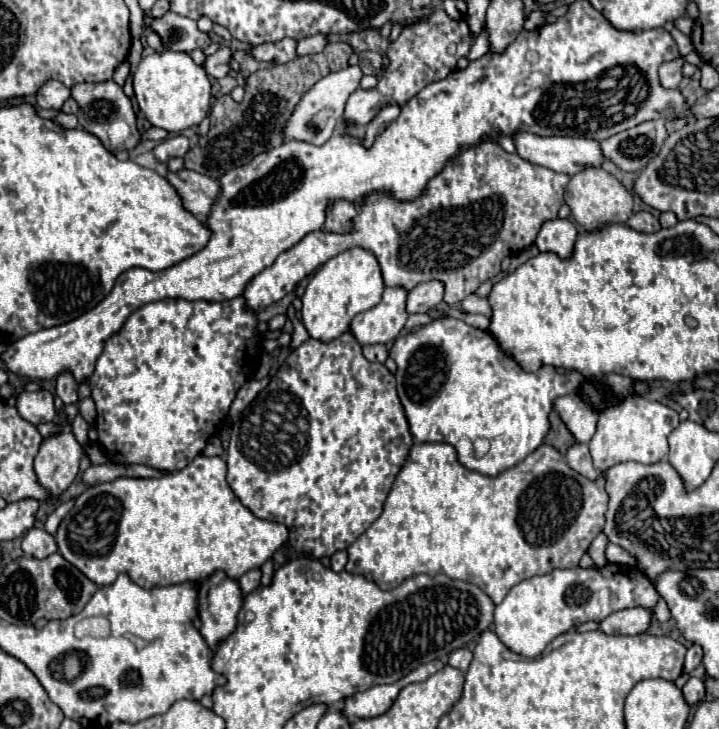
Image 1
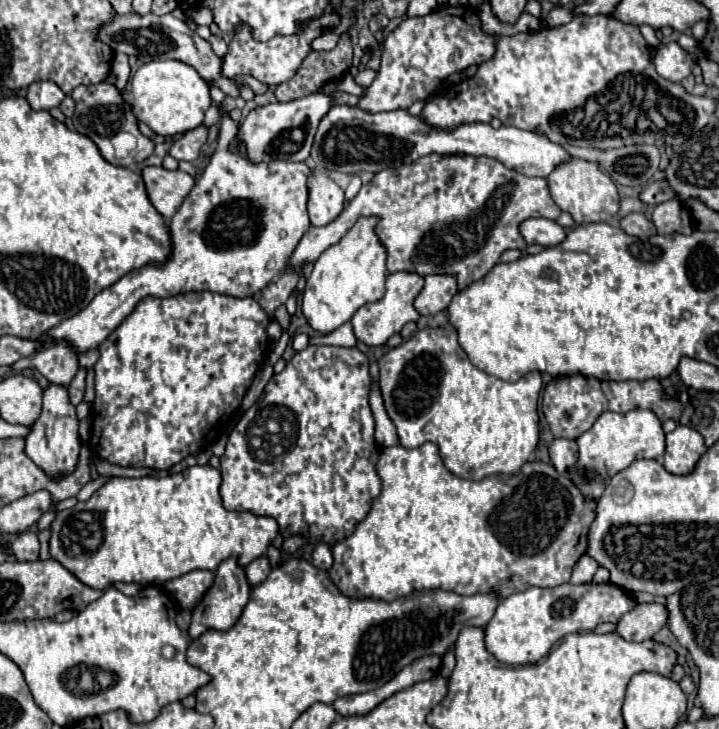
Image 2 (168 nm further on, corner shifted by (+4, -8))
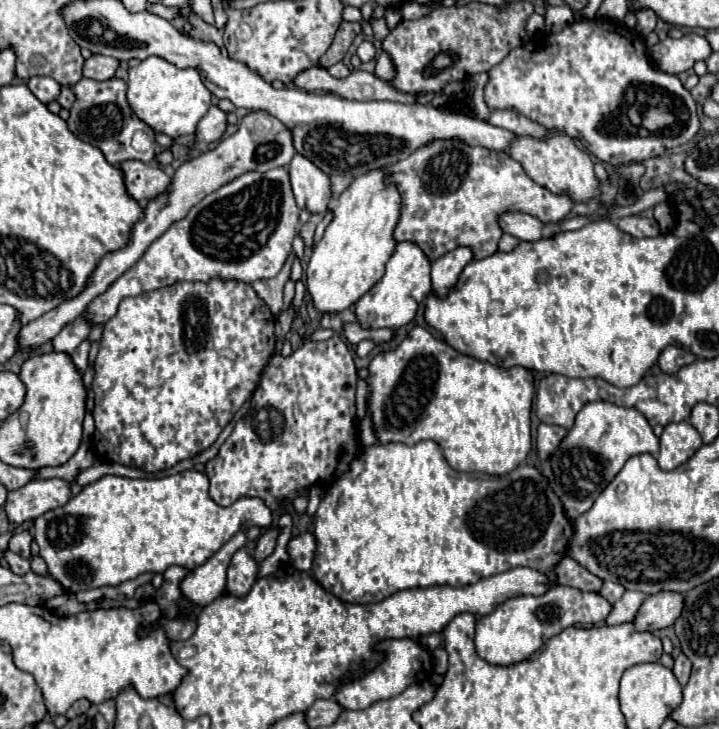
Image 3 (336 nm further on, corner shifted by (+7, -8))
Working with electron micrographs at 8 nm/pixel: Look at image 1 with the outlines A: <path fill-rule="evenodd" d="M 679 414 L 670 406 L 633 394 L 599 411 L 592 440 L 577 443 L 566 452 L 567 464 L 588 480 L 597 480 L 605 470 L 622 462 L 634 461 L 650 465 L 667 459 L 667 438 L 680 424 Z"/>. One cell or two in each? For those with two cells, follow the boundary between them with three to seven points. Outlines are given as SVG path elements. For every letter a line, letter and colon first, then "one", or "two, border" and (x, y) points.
A: two, border (587, 443), (593, 465), (603, 472)

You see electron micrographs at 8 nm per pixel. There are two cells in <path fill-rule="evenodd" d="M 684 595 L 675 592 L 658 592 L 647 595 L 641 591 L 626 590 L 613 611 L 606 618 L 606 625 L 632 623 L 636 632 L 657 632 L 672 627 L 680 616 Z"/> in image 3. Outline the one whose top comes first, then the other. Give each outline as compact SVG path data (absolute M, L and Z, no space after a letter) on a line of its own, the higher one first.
M626 590L619 601L613 604L613 611L606 618L606 625L616 626L618 624L632 623L637 610L647 598L647 594L641 591Z
M658 592L648 595L632 621L636 632L657 632L672 627L680 616L684 605L684 595L675 592Z

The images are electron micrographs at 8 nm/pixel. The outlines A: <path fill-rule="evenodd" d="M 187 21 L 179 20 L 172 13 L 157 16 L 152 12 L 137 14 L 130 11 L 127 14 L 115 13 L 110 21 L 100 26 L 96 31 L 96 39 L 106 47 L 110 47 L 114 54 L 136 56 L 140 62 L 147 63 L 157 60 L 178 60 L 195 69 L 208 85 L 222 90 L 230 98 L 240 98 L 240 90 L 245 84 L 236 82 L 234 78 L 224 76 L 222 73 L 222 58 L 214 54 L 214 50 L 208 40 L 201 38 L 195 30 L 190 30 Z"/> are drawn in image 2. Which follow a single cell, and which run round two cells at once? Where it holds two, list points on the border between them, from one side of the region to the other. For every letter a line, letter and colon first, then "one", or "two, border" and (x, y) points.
A: one

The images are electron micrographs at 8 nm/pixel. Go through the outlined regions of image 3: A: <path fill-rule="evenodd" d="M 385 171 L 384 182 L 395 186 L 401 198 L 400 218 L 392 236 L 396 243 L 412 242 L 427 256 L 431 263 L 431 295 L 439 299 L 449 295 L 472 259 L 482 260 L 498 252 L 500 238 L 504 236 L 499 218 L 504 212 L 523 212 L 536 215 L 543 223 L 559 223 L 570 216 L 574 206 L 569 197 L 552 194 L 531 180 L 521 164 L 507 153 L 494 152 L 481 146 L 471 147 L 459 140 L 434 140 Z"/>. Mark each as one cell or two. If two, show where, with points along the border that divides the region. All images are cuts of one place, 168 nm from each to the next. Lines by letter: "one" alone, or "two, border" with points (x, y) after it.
A: two, border (473, 258), (471, 251), (467, 247), (458, 246), (431, 263)

